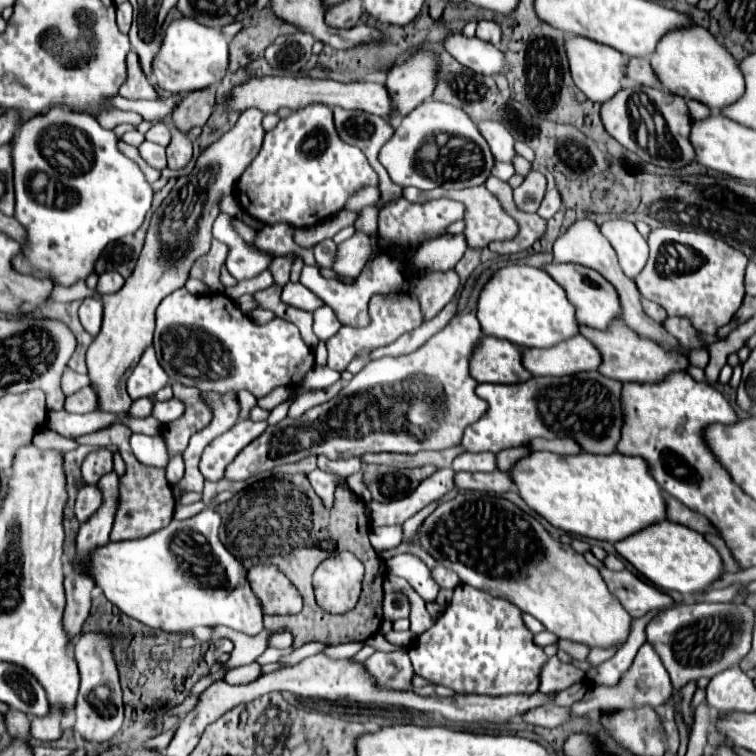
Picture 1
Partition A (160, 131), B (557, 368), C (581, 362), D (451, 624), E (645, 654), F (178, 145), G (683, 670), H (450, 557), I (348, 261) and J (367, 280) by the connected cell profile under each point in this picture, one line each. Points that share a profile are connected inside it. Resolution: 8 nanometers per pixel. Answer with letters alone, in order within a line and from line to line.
A
B C
D
E
F
G
H
I
J

